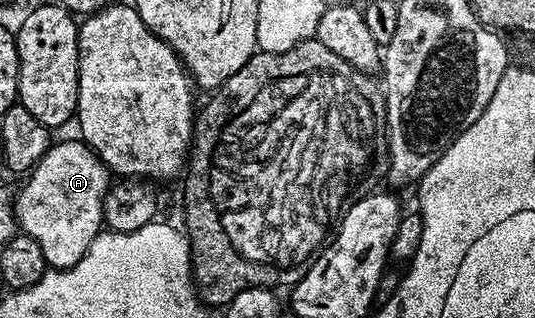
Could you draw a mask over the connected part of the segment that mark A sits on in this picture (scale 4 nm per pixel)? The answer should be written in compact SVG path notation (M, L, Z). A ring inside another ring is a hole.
M56 141L17 194L19 229L41 244L52 271L73 268L104 229L103 197L109 189L109 171L86 142L74 141Z

